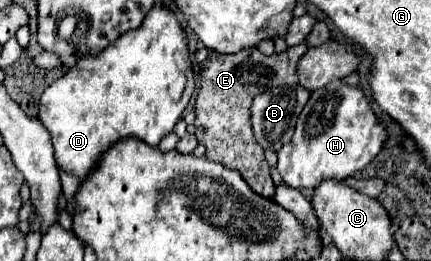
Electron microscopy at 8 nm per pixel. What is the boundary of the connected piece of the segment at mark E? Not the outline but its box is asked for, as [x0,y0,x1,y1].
[196,44,308,198]

